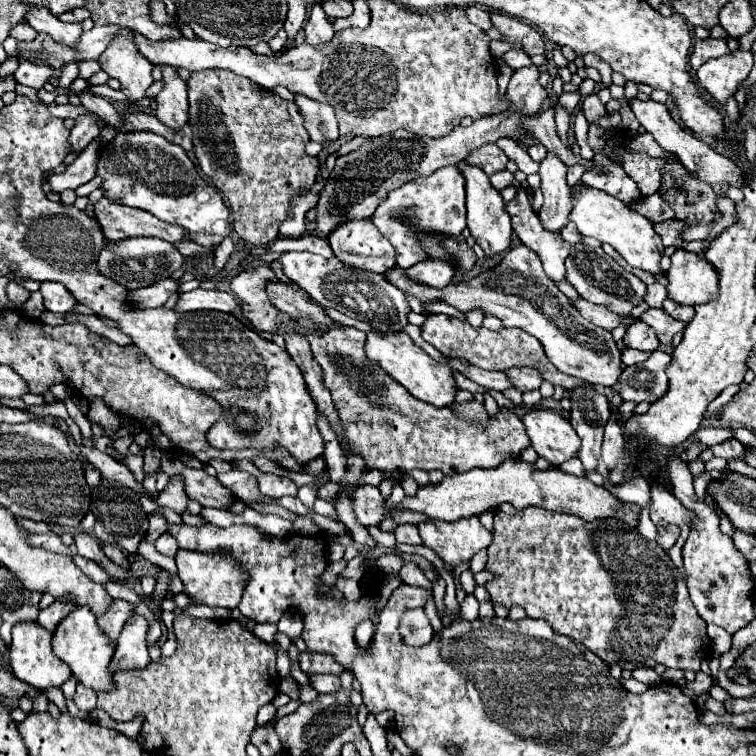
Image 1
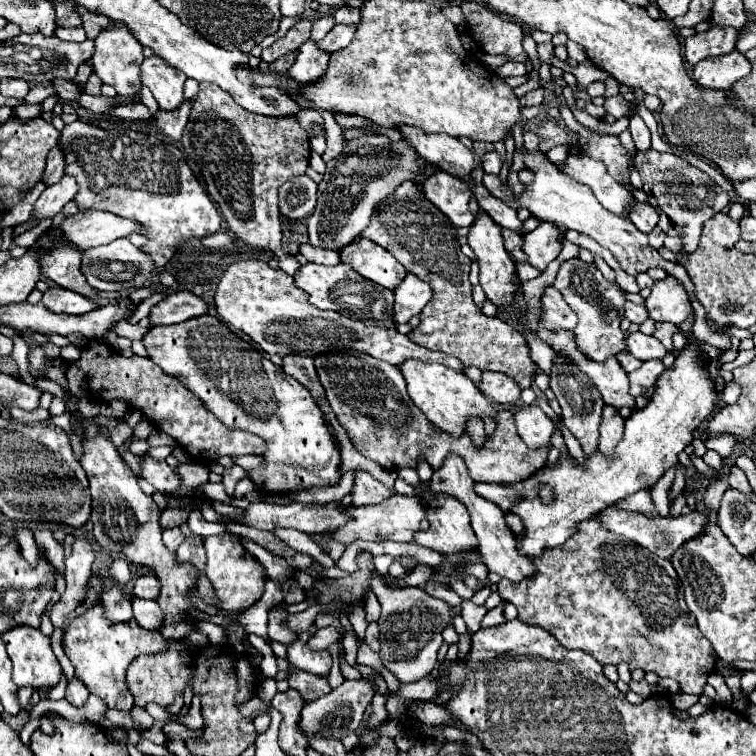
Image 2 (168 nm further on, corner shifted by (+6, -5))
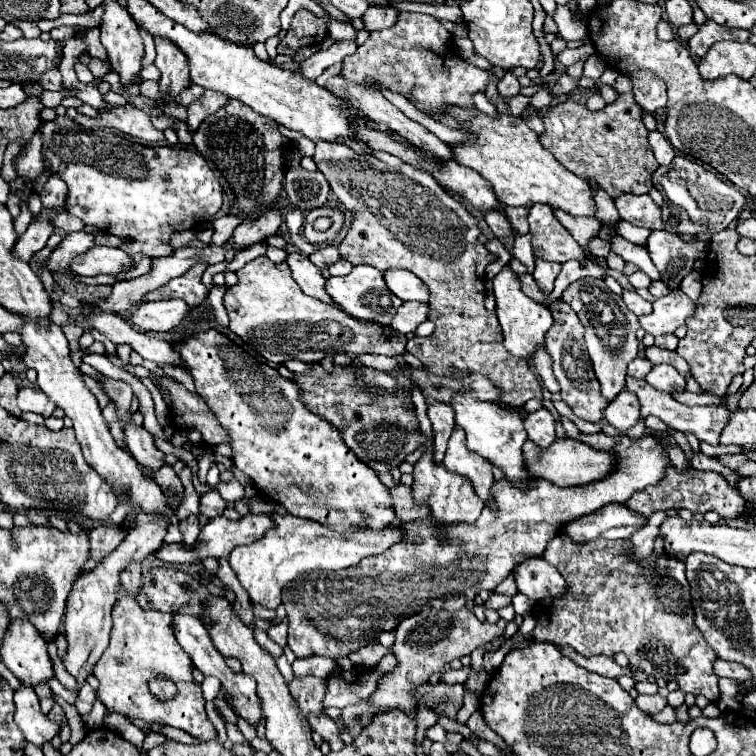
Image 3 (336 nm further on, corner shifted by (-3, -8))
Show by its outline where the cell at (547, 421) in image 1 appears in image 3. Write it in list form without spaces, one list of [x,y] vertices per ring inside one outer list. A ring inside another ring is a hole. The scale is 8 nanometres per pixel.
[[[540,408],[536,412],[526,414],[524,428],[528,432],[528,438],[532,442],[536,442],[540,448],[548,448],[556,440],[554,416],[546,408]]]

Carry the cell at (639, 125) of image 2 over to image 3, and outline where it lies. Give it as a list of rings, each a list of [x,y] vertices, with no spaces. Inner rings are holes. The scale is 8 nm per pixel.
[[[658,130],[648,134],[648,142],[652,146],[652,152],[654,152],[658,164],[670,164],[672,158],[676,156],[676,150],[672,148],[672,144]]]

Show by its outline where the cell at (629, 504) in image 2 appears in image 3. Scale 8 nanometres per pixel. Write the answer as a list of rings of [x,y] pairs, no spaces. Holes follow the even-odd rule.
[[[606,504],[590,516],[582,516],[566,524],[564,532],[574,538],[574,542],[590,542],[596,538],[602,540],[620,540],[630,538],[636,530],[646,526],[648,518],[640,512],[630,510],[626,504]]]

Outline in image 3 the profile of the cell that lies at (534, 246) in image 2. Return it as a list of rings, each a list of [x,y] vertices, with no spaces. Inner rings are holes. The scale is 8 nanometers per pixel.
[[[534,256],[534,280],[538,282],[538,286],[546,292],[552,292],[554,288],[554,280],[560,272],[560,264],[558,262],[548,262],[548,260],[540,260],[538,256]]]

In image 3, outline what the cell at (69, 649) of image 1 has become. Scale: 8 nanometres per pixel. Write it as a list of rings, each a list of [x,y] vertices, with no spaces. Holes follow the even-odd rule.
[[[122,596],[112,608],[112,620],[110,644],[94,666],[94,676],[100,682],[98,698],[104,706],[128,720],[142,718],[146,722],[160,722],[186,730],[202,740],[214,740],[216,730],[204,712],[202,690],[192,682],[192,660],[174,640],[174,632],[170,632],[170,614],[146,612],[132,596]],[[154,674],[164,674],[178,684],[178,696],[174,700],[154,700],[154,694],[148,690],[148,678]]]

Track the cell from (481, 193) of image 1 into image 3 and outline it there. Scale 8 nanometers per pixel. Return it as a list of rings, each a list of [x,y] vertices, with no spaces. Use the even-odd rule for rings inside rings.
[[[510,264],[502,266],[502,270],[494,276],[492,282],[494,282],[494,296],[496,296],[496,314],[504,332],[504,346],[510,354],[524,356],[530,360],[534,348],[544,342],[544,336],[552,326],[552,314],[546,306],[540,306],[520,290],[522,282],[518,280],[518,274],[510,268]]]

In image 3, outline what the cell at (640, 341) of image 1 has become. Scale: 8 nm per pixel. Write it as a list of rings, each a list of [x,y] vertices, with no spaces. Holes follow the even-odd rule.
[[[648,346],[648,348],[644,348],[644,352],[646,352],[646,358],[648,358],[652,364],[670,364],[670,366],[674,366],[682,376],[686,376],[686,374],[690,372],[686,360],[682,360],[682,358],[680,358],[676,352],[672,352],[672,350],[664,350],[664,348],[658,348],[658,346]]]

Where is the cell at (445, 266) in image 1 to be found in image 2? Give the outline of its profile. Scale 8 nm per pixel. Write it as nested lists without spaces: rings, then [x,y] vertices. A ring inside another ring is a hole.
[[[407,275],[395,291],[395,325],[409,323],[413,315],[419,315],[431,299],[431,287],[415,275]]]

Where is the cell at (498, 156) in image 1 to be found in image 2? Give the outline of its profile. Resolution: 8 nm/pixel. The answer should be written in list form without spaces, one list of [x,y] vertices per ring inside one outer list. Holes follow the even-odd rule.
[[[401,125],[399,131],[417,149],[417,153],[423,159],[433,161],[435,165],[441,165],[441,169],[445,169],[455,177],[469,175],[477,165],[481,165],[483,155],[493,149],[493,145],[479,143],[479,141],[473,143],[473,149],[467,149],[455,137],[449,137],[443,133],[427,135],[427,133],[421,133],[421,129],[413,129],[407,125]]]

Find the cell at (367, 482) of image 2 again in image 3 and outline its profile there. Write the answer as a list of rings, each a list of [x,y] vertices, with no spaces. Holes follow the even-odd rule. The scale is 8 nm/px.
[[[396,484],[396,486],[390,490],[390,496],[392,496],[394,514],[396,514],[398,520],[418,520],[418,518],[424,516],[426,506],[416,504],[416,502],[412,500],[412,488],[410,488],[410,486]]]

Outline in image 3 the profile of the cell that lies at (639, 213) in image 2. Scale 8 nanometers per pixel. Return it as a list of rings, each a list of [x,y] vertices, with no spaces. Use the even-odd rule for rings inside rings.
[[[652,230],[648,238],[650,258],[670,290],[678,288],[682,278],[692,272],[696,258],[706,256],[706,246],[708,244],[702,240],[698,240],[696,244],[686,244],[678,234],[670,230]]]

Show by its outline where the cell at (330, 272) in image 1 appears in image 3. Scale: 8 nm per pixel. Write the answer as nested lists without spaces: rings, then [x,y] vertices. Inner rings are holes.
[[[354,266],[350,274],[346,276],[330,276],[326,280],[326,292],[328,296],[334,300],[334,304],[348,312],[350,316],[356,316],[356,318],[362,318],[362,320],[374,320],[374,322],[380,322],[382,326],[390,326],[392,324],[392,318],[396,314],[396,310],[400,308],[402,300],[398,300],[388,288],[386,288],[386,282],[382,278],[382,272],[372,268],[372,266]]]

